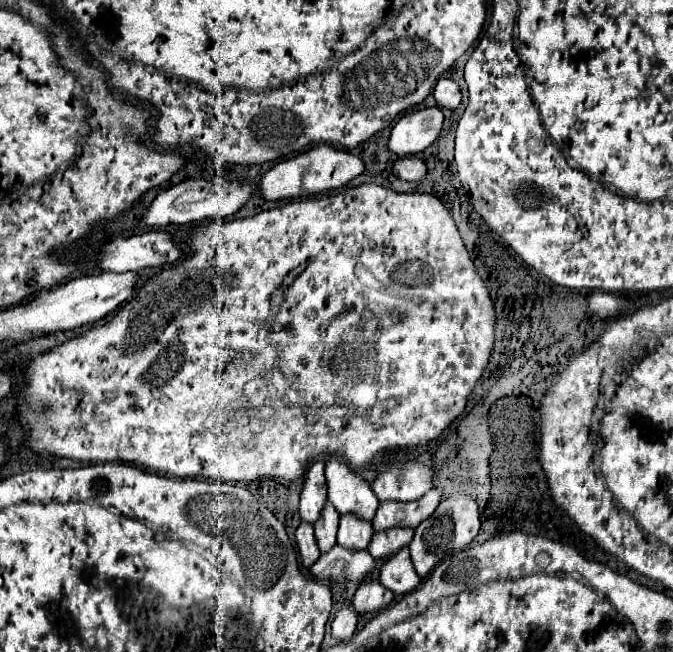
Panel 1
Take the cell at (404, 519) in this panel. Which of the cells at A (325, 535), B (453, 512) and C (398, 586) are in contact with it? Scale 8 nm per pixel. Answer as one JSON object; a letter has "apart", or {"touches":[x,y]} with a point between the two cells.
{"A":"apart","B":{"touches":[429,515]},"C":"apart"}

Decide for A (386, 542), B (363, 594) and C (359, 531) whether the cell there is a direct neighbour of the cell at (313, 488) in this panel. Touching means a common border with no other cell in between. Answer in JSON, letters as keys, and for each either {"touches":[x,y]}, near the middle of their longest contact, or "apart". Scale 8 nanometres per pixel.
{"A":"apart","B":"apart","C":"apart"}

